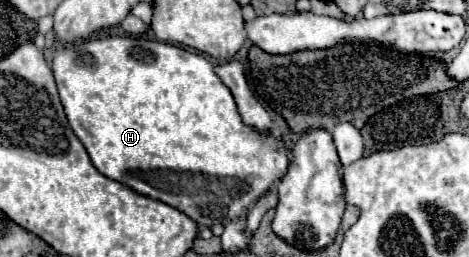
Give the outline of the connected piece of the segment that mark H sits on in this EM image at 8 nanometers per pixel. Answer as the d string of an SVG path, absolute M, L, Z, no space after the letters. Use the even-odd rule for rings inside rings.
M108 36L108 38L86 40L86 42L72 44L68 48L56 50L54 62L52 62L52 72L54 72L54 78L56 78L58 90L60 90L60 100L62 100L64 112L68 116L70 128L74 130L78 140L84 144L84 148L90 154L90 160L96 166L96 170L100 174L104 174L106 178L112 178L112 180L132 188L140 196L148 196L152 200L164 202L164 204L168 204L176 210L180 210L182 214L190 216L198 226L204 226L204 220L220 222L222 226L226 226L232 220L238 220L274 184L278 184L284 178L284 172L288 170L290 150L286 148L284 140L276 138L272 132L260 132L260 130L256 130L256 128L242 122L242 118L238 114L238 108L234 104L232 92L214 74L214 66L202 54L196 54L196 52L190 52L190 50L184 50L184 48L178 48L178 46L170 46L170 44L158 42L158 40L144 40L144 38L132 38L132 36Z

